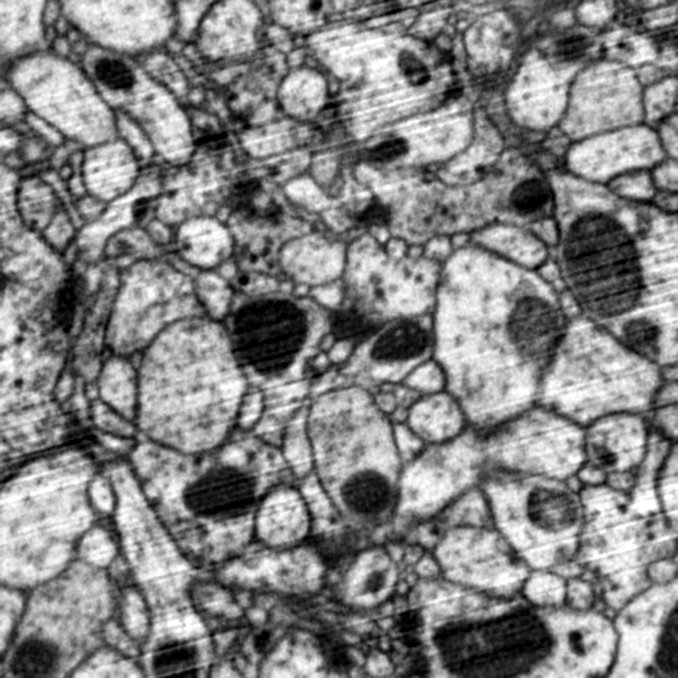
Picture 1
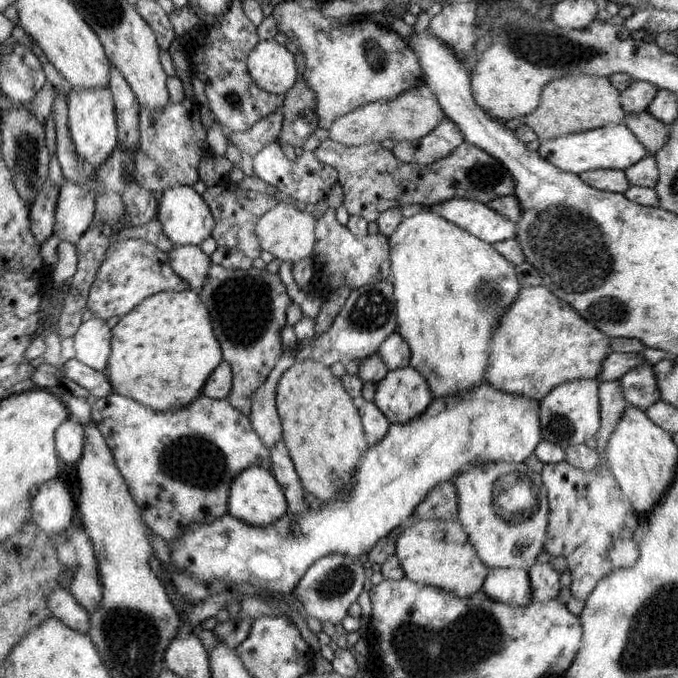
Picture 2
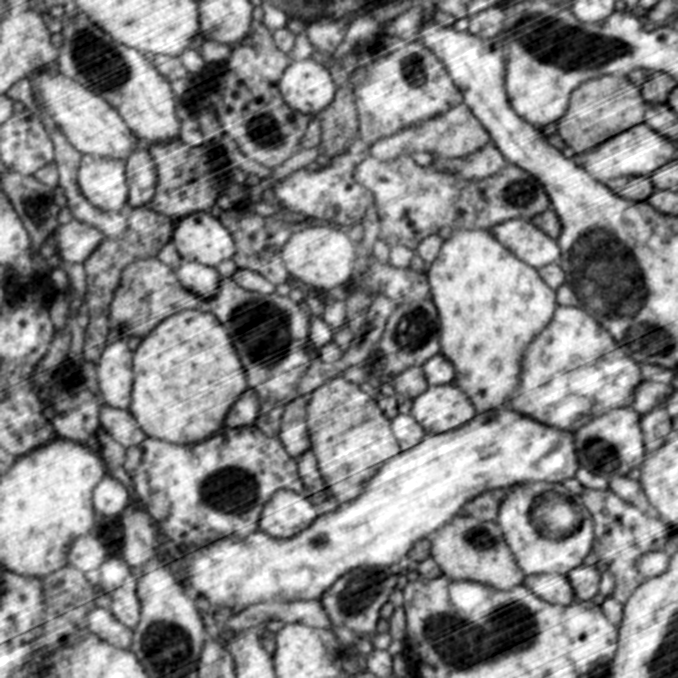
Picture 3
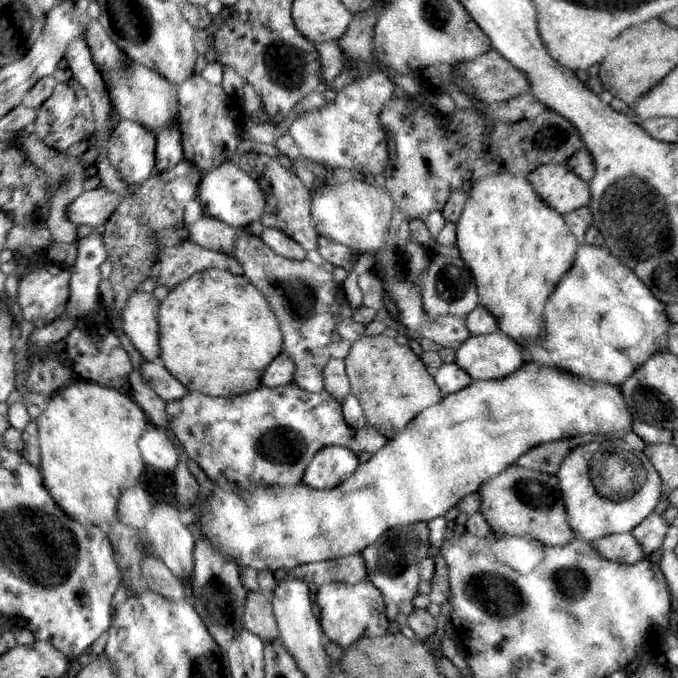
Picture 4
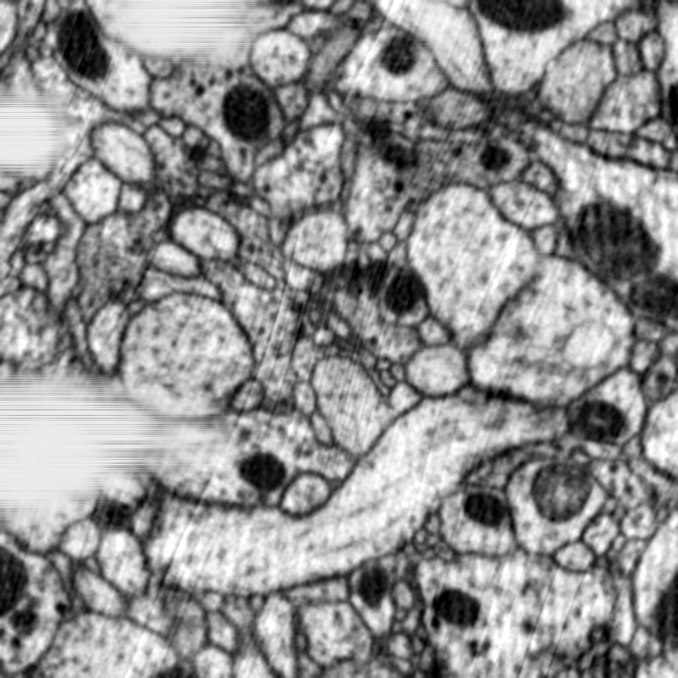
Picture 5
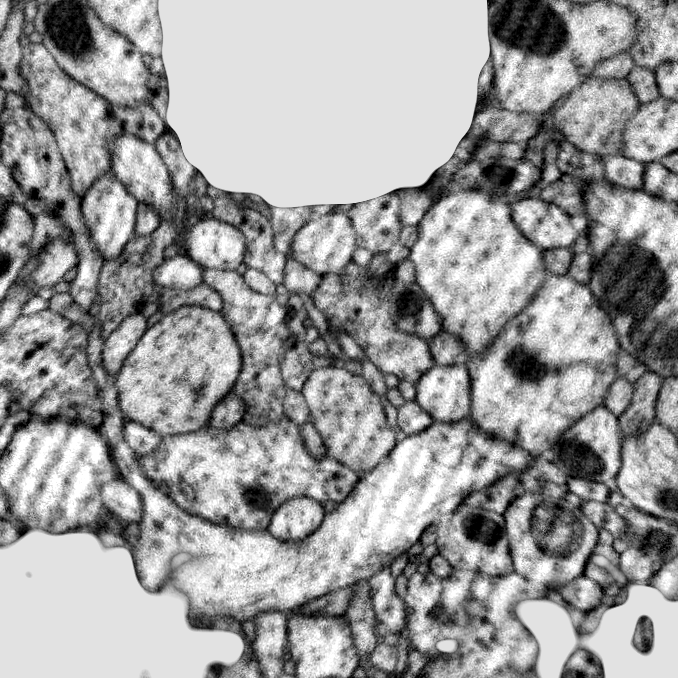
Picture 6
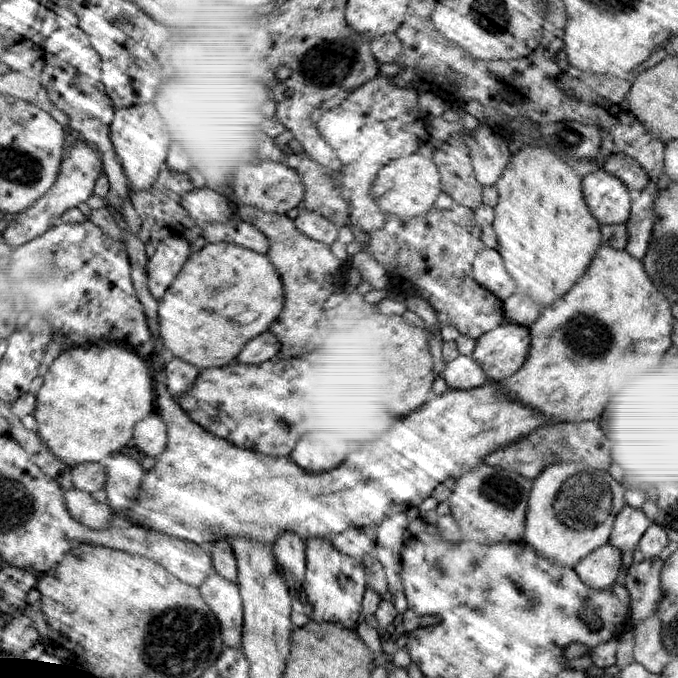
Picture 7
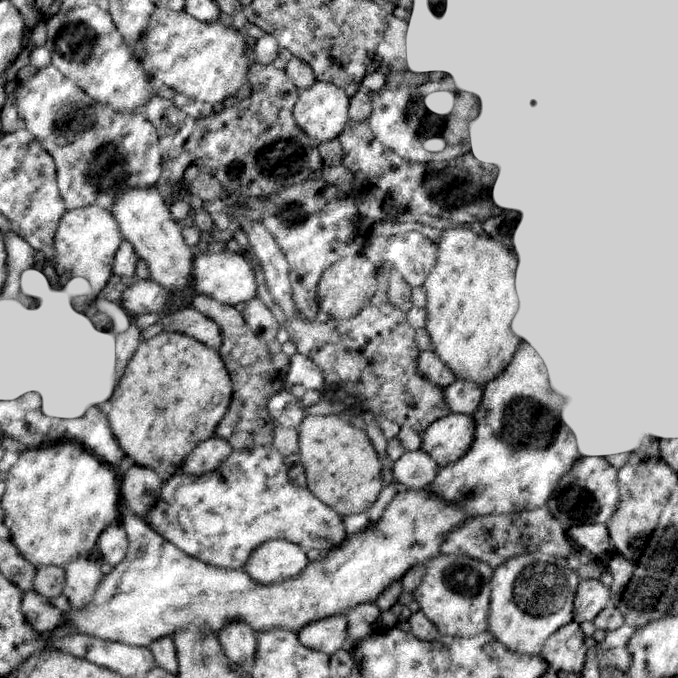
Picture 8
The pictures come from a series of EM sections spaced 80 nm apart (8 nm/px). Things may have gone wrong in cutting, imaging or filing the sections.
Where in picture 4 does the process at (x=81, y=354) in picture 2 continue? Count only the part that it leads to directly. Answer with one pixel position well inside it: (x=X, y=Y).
(x=140, y=320)

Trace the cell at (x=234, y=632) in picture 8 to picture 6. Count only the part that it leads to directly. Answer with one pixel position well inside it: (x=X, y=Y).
(x=271, y=638)

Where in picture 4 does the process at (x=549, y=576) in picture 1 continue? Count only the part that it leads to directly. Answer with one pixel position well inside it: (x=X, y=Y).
(x=620, y=549)

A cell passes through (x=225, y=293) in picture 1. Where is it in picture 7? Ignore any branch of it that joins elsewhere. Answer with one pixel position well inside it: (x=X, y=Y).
(x=207, y=206)

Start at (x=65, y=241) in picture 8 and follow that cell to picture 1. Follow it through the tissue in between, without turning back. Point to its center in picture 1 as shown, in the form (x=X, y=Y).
(x=111, y=169)

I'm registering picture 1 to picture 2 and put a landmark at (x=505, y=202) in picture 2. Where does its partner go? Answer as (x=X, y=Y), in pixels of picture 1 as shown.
(x=545, y=221)

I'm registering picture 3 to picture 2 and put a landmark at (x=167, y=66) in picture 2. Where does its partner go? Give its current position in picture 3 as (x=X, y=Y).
(x=187, y=114)

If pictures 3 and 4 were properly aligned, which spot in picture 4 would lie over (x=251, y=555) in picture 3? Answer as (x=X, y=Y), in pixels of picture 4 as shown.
(x=295, y=513)

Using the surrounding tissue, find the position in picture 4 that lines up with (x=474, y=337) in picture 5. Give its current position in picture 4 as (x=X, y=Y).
(x=524, y=324)

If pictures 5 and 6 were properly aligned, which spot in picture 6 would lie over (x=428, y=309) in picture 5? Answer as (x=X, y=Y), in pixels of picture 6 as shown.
(x=436, y=326)

